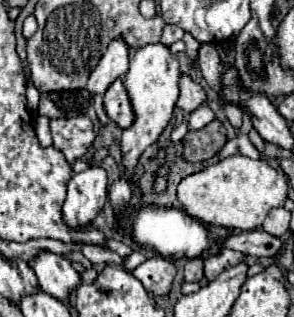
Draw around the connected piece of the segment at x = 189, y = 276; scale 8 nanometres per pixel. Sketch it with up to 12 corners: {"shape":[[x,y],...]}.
{"shape":[[190,258],[184,266],[186,282],[200,282],[202,258]]}

